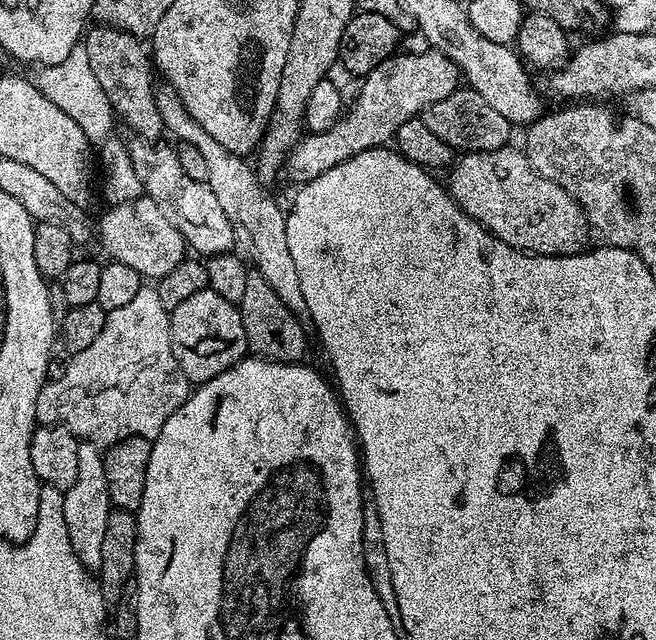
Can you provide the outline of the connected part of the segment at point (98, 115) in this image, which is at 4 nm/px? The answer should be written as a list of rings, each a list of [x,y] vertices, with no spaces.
[[[82,44],[77,45],[62,62],[45,65],[39,72],[36,77],[39,91],[80,126],[89,142],[101,144],[109,139],[112,120],[114,124],[116,116],[91,69],[90,58]]]

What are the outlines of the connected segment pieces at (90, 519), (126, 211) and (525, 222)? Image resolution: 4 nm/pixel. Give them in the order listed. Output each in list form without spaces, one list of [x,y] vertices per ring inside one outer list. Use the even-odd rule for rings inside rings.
[[[84,442],[80,445],[78,478],[74,486],[70,486],[64,493],[64,509],[66,530],[70,533],[70,546],[74,546],[74,554],[78,554],[84,568],[99,569],[102,562],[102,541],[106,534],[106,518],[110,518],[114,509],[106,486],[104,452],[95,444]]]
[[[141,195],[136,200],[128,200],[124,204],[113,204],[107,209],[109,212],[100,220],[100,244],[108,255],[109,261],[117,260],[126,266],[134,266],[141,278],[157,282],[168,274],[176,266],[186,259],[186,245],[178,226],[174,226],[171,215],[166,211],[159,200],[153,200],[151,196]]]
[[[512,147],[469,152],[451,165],[446,187],[456,204],[496,239],[519,252],[537,256],[573,256],[585,251],[589,247],[590,225],[580,203],[562,190],[562,186],[550,182],[550,178],[539,176],[529,166],[523,151]]]

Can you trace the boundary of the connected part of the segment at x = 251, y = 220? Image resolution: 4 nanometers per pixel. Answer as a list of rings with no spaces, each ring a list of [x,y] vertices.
[[[164,86],[156,93],[158,112],[162,114],[162,122],[169,133],[176,132],[176,140],[198,146],[198,150],[206,158],[206,182],[210,190],[214,190],[214,198],[218,198],[226,218],[230,218],[230,226],[234,230],[236,248],[250,261],[251,267],[266,282],[270,282],[270,290],[282,298],[282,306],[286,306],[300,321],[308,320],[306,298],[302,295],[302,281],[298,279],[298,270],[294,267],[294,257],[290,255],[290,245],[286,243],[286,212],[279,208],[267,196],[265,187],[256,177],[255,167],[245,157],[226,150],[224,146],[214,142],[194,118],[186,110],[179,96],[171,87]]]

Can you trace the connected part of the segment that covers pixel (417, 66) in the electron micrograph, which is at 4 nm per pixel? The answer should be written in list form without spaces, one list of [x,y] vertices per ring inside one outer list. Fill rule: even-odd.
[[[437,50],[408,52],[383,60],[369,76],[363,77],[360,93],[352,104],[352,112],[345,111],[333,126],[322,133],[305,135],[288,154],[286,176],[296,186],[308,184],[318,174],[326,174],[334,166],[354,154],[387,145],[395,137],[402,122],[420,116],[424,109],[442,98],[450,98],[461,87],[462,73],[454,61]]]

